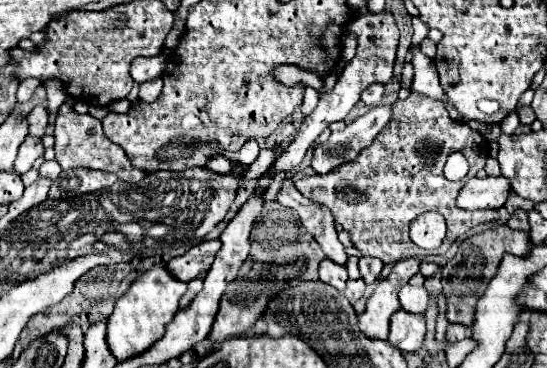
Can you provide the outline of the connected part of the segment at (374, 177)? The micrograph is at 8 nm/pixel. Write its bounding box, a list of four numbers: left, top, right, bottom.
[294,91,498,263]

